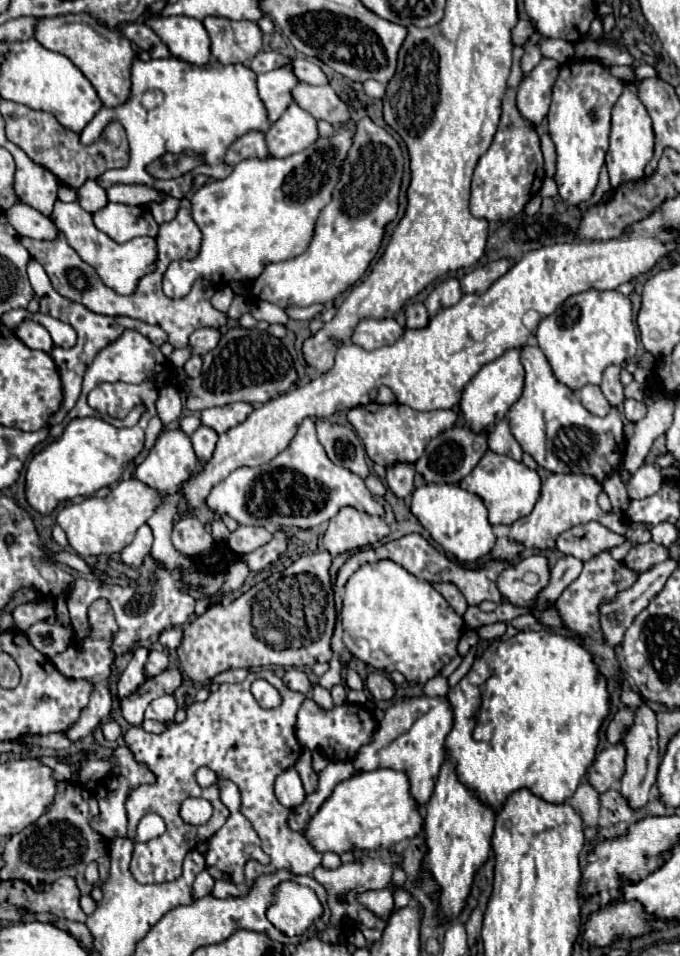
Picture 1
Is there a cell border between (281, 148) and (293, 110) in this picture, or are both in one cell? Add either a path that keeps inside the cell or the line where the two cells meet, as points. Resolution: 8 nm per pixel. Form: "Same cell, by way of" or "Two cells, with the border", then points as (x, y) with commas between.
Same cell, by way of (285, 148)

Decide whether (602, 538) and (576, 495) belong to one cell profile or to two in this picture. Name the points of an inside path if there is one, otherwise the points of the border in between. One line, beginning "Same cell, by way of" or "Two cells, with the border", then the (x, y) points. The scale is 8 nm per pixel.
Two cells, with the border (556, 551), (557, 538), (566, 529), (570, 529), (570, 527), (583, 525), (590, 521), (599, 521), (614, 531)

